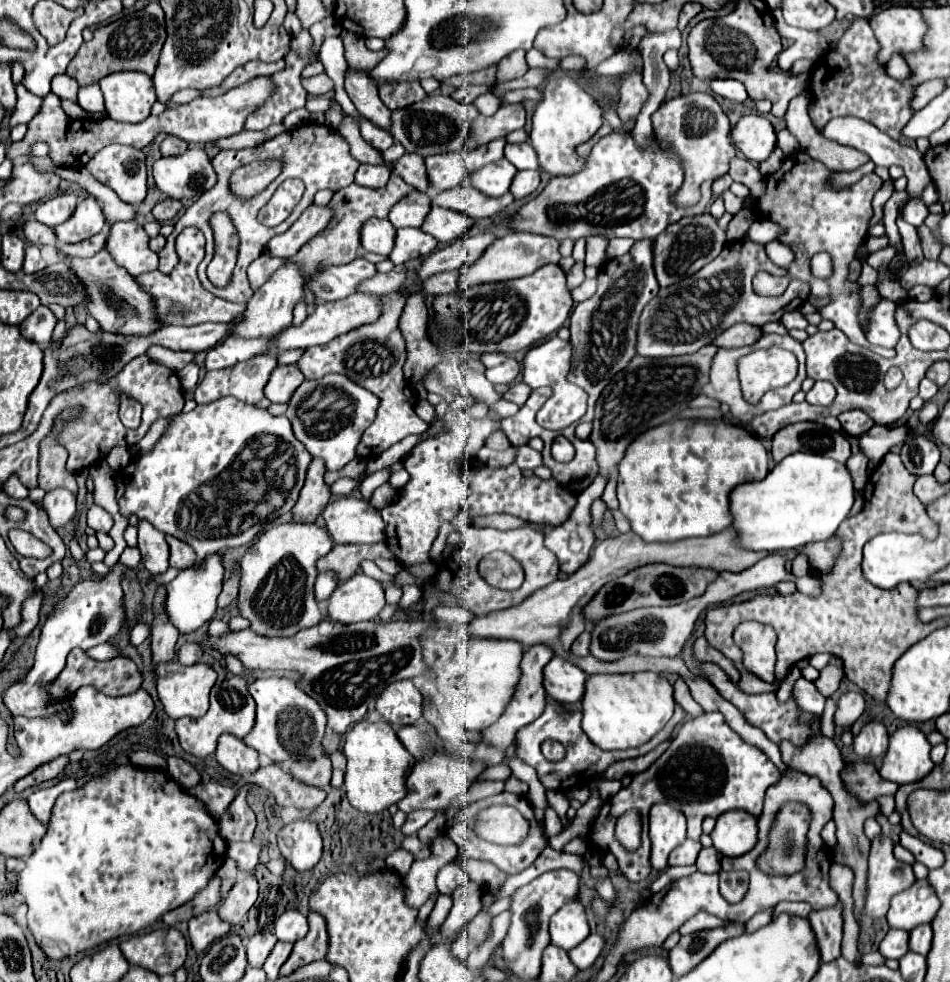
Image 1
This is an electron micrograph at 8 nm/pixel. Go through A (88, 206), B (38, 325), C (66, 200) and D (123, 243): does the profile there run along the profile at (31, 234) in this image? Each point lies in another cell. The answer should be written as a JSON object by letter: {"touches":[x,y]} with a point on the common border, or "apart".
{"A":{"touches":[55,235]},"B":"apart","C":{"touches":[42,222]},"D":"apart"}

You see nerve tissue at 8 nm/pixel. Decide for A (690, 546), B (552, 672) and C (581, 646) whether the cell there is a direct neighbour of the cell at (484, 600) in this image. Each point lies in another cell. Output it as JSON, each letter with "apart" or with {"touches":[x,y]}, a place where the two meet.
{"A":{"touches":[517,604]},"B":"apart","C":"apart"}

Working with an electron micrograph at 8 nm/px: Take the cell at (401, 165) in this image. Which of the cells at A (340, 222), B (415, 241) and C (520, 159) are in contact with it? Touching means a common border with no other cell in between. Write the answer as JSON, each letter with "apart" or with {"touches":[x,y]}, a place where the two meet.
{"A":{"touches":[404,180]},"B":"apart","C":"apart"}

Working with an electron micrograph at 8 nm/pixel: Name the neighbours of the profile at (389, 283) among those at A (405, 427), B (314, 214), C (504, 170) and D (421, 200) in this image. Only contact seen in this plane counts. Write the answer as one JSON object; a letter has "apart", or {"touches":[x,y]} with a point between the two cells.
{"A":{"touches":[392,291]},"B":"apart","C":"apart","D":"apart"}

